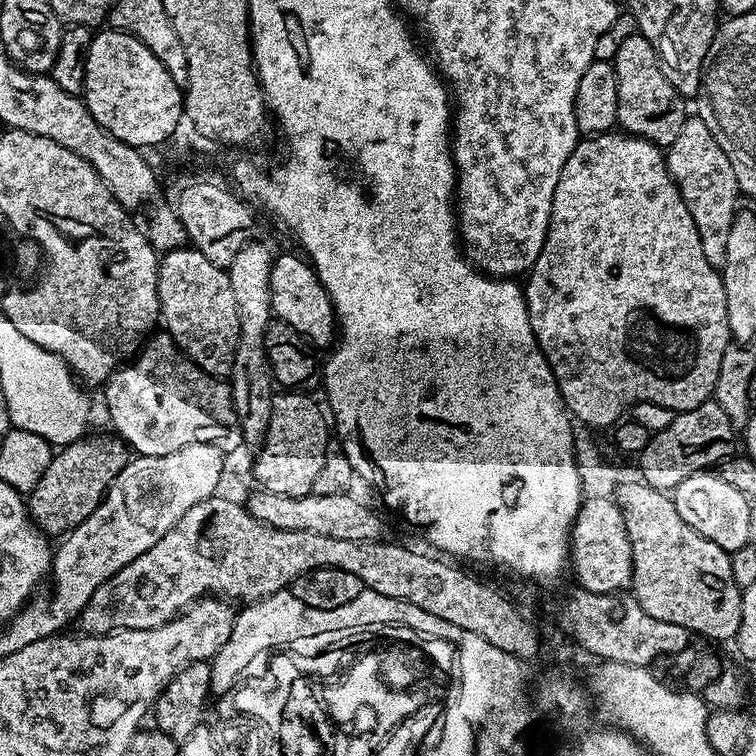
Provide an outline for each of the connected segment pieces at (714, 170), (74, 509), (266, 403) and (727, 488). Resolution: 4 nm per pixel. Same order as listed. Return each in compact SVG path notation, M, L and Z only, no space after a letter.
M698 118L685 119L678 138L666 150L668 169L690 210L690 218L694 218L694 226L698 230L698 238L702 238L702 254L706 254L706 262L717 270L723 269L726 262L726 241L730 239L730 226L734 222L742 193L734 178L734 166L730 166L730 158L718 146L714 134Z
M92 435L63 445L53 455L32 492L27 493L28 514L33 524L49 538L63 537L86 518L90 518L90 514L94 514L96 507L103 502L112 479L128 465L130 449L119 436Z
M249 242L226 270L230 278L230 286L234 286L234 302L238 302L238 318L240 319L240 337L236 347L230 387L238 422L242 426L244 444L248 446L263 444L264 435L272 417L274 381L268 366L268 355L264 349L264 343L268 325L274 320L270 302L270 270L273 259L273 253L268 253L266 245Z
M715 471L696 472L690 478L678 482L671 497L678 514L682 514L682 522L698 530L702 538L710 538L710 542L722 546L722 550L729 554L749 547L750 510L753 505L747 496L734 490L734 486L730 486L730 482L726 482Z

